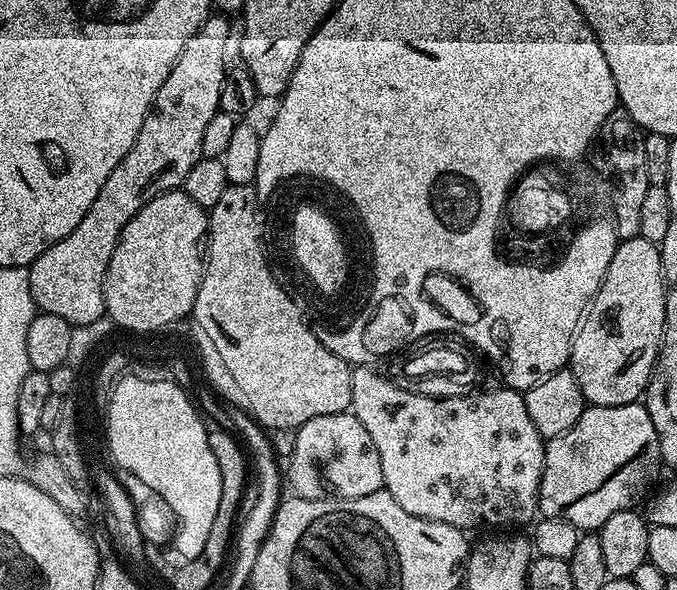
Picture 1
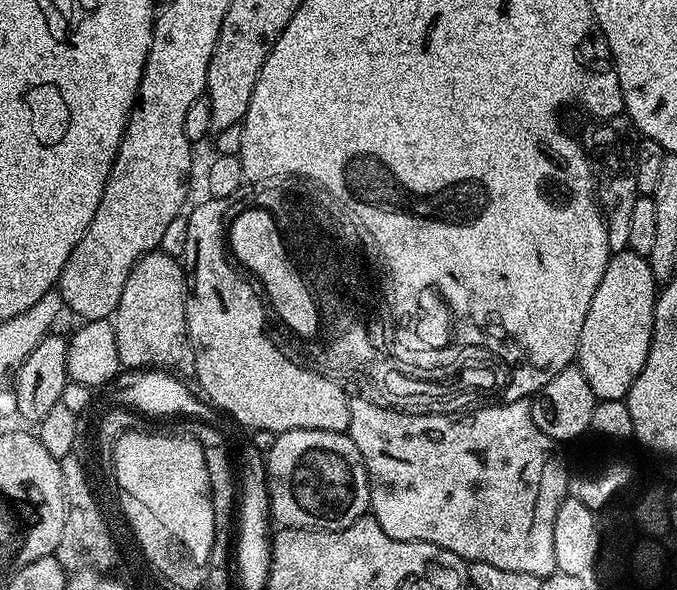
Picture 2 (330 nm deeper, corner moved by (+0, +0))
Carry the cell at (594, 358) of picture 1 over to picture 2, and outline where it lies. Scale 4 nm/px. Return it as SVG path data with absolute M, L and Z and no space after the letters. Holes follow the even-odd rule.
M631 250L609 255L602 282L598 282L590 310L586 310L586 322L582 322L575 359L597 401L624 400L634 378L642 374L652 341L657 295L658 281L645 257Z

